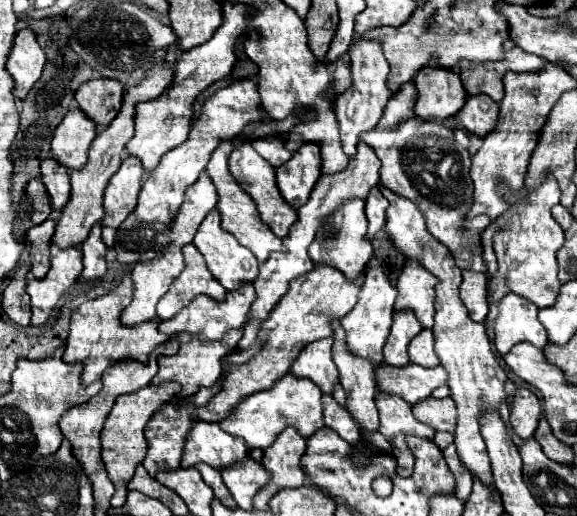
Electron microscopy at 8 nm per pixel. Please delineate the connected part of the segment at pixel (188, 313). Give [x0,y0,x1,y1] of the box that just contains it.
[159,282,255,340]

